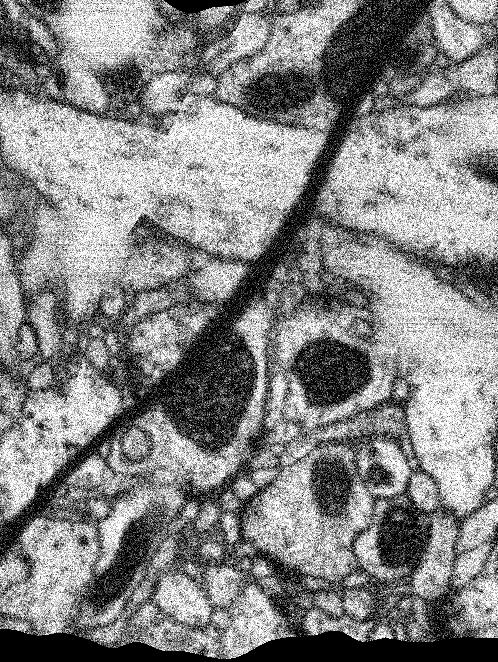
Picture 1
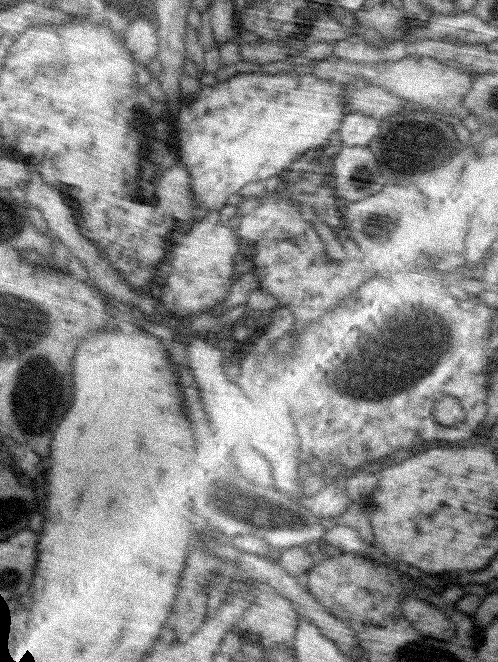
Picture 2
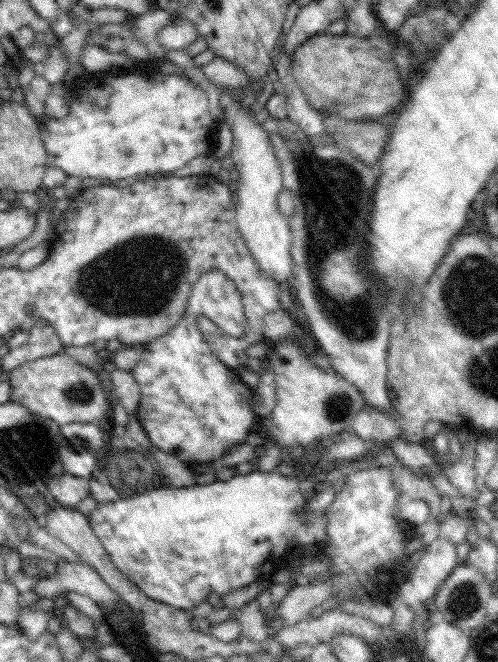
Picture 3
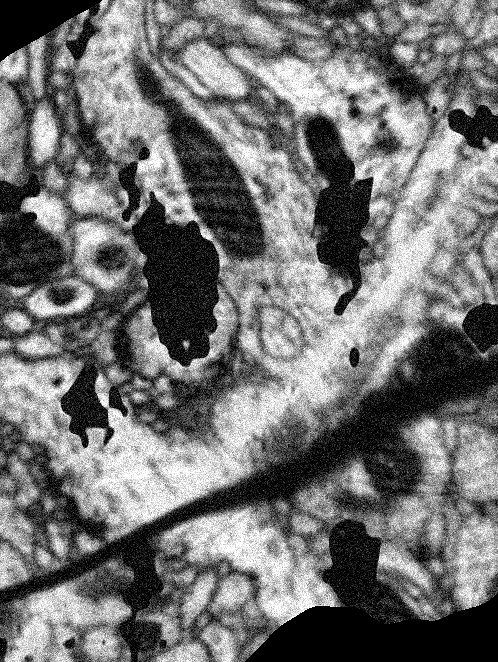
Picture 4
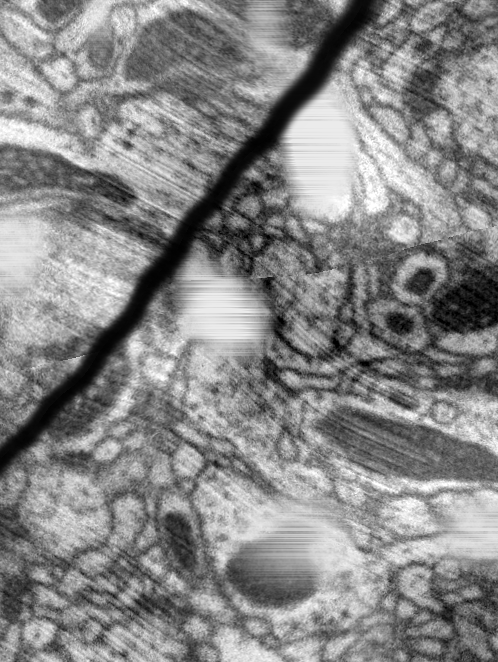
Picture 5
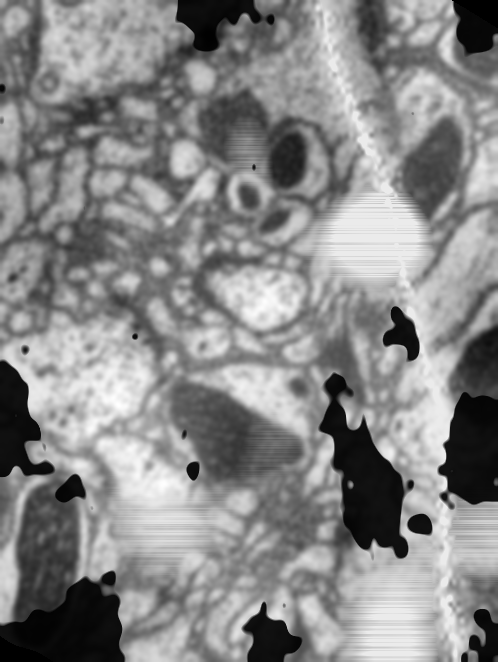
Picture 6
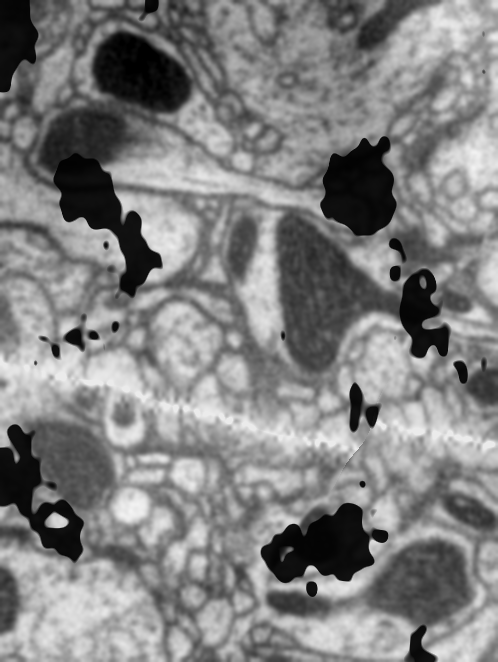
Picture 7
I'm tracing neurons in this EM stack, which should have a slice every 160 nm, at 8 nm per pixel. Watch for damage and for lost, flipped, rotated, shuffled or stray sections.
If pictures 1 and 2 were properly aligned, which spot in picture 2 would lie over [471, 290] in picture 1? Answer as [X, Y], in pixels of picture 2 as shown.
[174, 128]

